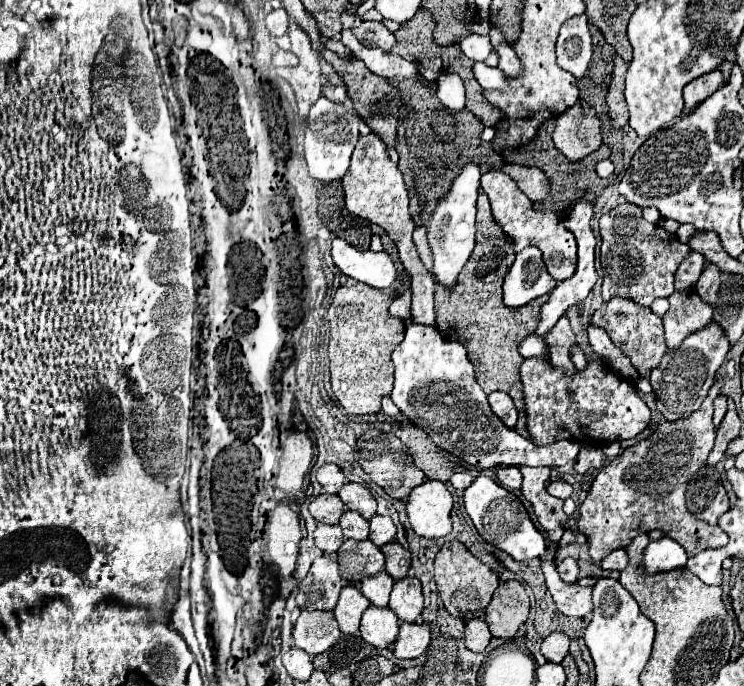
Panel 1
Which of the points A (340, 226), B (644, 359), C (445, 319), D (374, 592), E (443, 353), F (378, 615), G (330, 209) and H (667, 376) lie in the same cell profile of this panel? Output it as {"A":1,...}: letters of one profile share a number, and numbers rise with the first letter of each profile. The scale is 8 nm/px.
{"A":1,"B":2,"C":3,"D":4,"E":5,"F":6,"G":1,"H":7}

